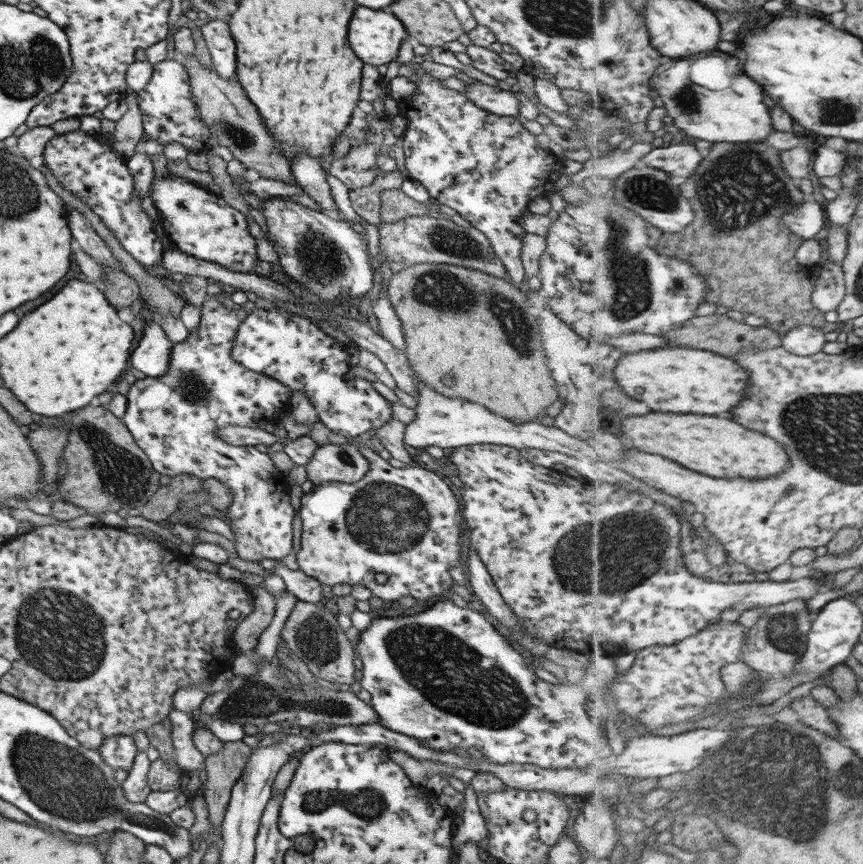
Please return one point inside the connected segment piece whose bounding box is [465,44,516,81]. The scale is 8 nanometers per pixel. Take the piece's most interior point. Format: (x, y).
(486, 61)

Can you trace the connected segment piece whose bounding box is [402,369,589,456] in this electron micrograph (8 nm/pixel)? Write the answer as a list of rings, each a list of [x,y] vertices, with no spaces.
[[[412,371],[412,380],[416,386],[416,404],[414,418],[405,425],[402,441],[409,450],[417,452],[425,446],[455,448],[472,444],[496,444],[511,448],[536,448],[549,452],[560,452],[567,456],[587,456],[589,446],[577,437],[569,436],[560,428],[540,425],[537,420],[515,424],[509,419],[491,414],[479,403],[467,402],[460,398],[444,397],[425,384]]]

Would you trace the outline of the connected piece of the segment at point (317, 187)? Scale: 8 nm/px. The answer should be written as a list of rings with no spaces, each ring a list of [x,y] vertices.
[[[299,153],[290,158],[290,172],[302,191],[319,206],[319,212],[343,220],[339,211],[329,195],[329,187],[325,181],[324,173],[319,160],[307,153]]]

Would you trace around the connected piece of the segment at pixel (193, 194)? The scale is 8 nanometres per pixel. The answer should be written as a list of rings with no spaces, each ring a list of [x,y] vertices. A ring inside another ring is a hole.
[[[153,173],[149,189],[153,189],[151,201],[161,220],[159,224],[164,236],[174,248],[195,259],[216,263],[233,272],[252,272],[253,265],[258,260],[255,242],[247,231],[244,216],[227,205],[221,196],[170,173],[164,179]]]

